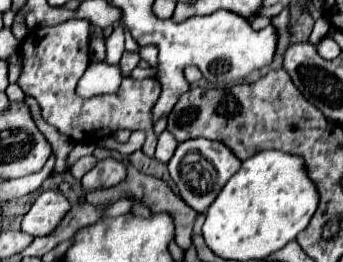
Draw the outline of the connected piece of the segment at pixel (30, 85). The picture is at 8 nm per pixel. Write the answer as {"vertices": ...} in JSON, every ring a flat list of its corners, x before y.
{"vertices":[[72,18,58,26,40,26,32,30,26,36,26,42,20,44,22,72,18,86,24,90,24,94,30,94,38,100,44,120,74,142,96,144,112,136,110,132,116,132,118,128,146,130,148,138,142,150,144,154,154,156,156,136,152,132,150,108,158,100,156,78,150,76,144,80,134,80,132,76,126,76,116,94,98,94,92,98,76,96,76,82,82,78,88,64,88,26,88,20]]}

